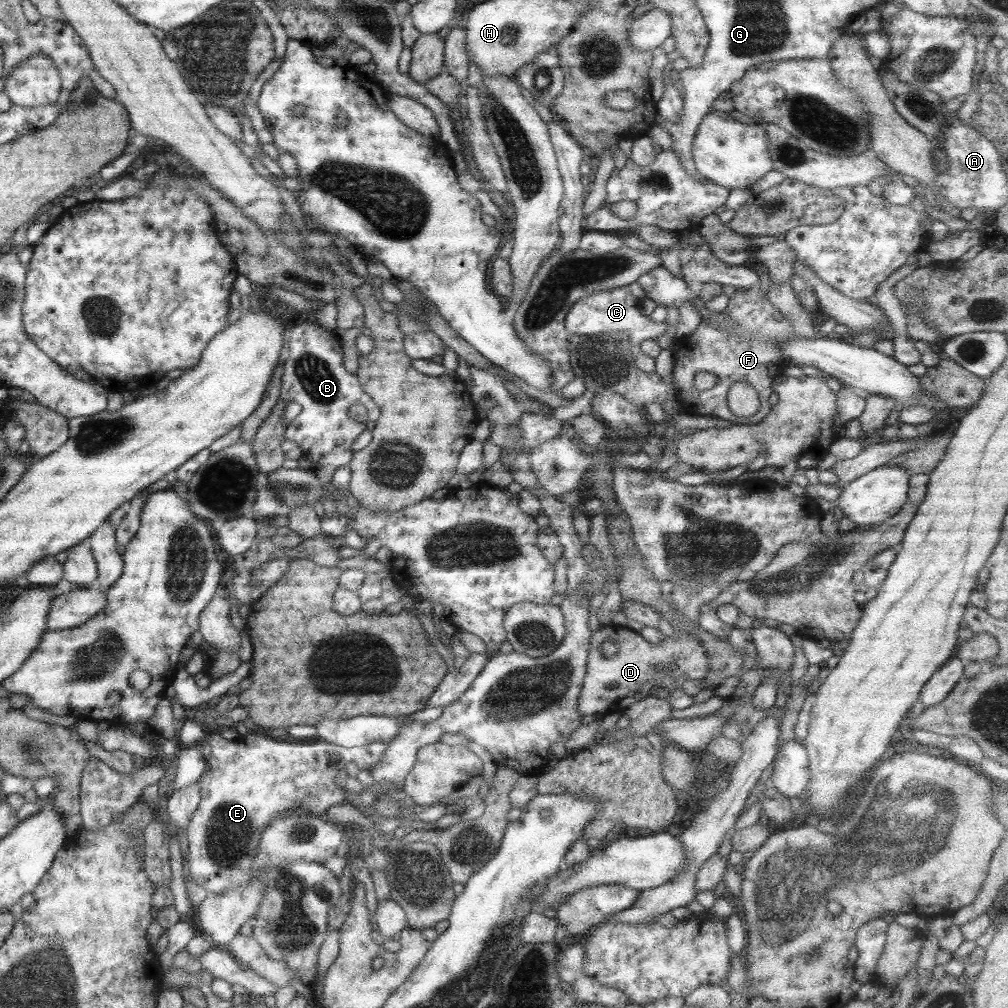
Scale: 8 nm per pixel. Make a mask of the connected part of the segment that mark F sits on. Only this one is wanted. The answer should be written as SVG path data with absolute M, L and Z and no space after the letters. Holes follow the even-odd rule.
M759 288L736 290L735 294L728 298L727 306L721 314L729 316L729 322L733 322L739 328L739 335L725 333L715 325L711 325L711 321L701 319L698 327L689 336L674 338L670 348L673 357L671 385L679 402L677 412L727 420L727 414L723 413L725 393L735 381L747 381L757 393L759 408L755 414L742 417L742 420L727 420L727 422L731 422L731 425L756 423L769 413L773 400L773 382L782 374L784 368L789 366L782 358L780 349L785 338L793 333L791 325L789 319L783 317L769 300L760 294ZM697 372L715 374L717 376L715 385L703 391L695 389L693 376Z

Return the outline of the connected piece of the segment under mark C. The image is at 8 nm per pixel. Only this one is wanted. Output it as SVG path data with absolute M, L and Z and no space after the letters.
M626 287L615 288L606 293L587 294L575 301L564 318L564 329L569 335L596 336L596 334L607 333L613 336L617 342L621 342L621 350L627 354L632 351L633 365L645 374L654 372L654 359L643 354L640 344L644 340L654 340L667 330L671 330L665 321L655 323L641 314L642 301L629 294Z

